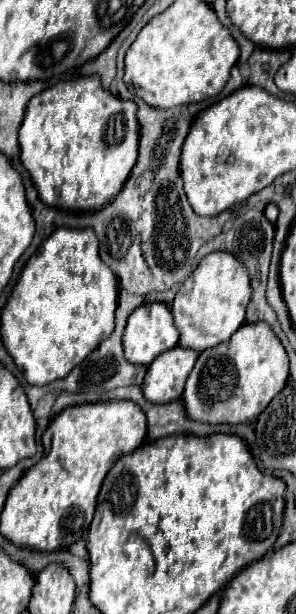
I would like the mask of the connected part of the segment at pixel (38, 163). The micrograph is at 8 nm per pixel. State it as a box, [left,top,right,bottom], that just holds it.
[20,76,138,212]

